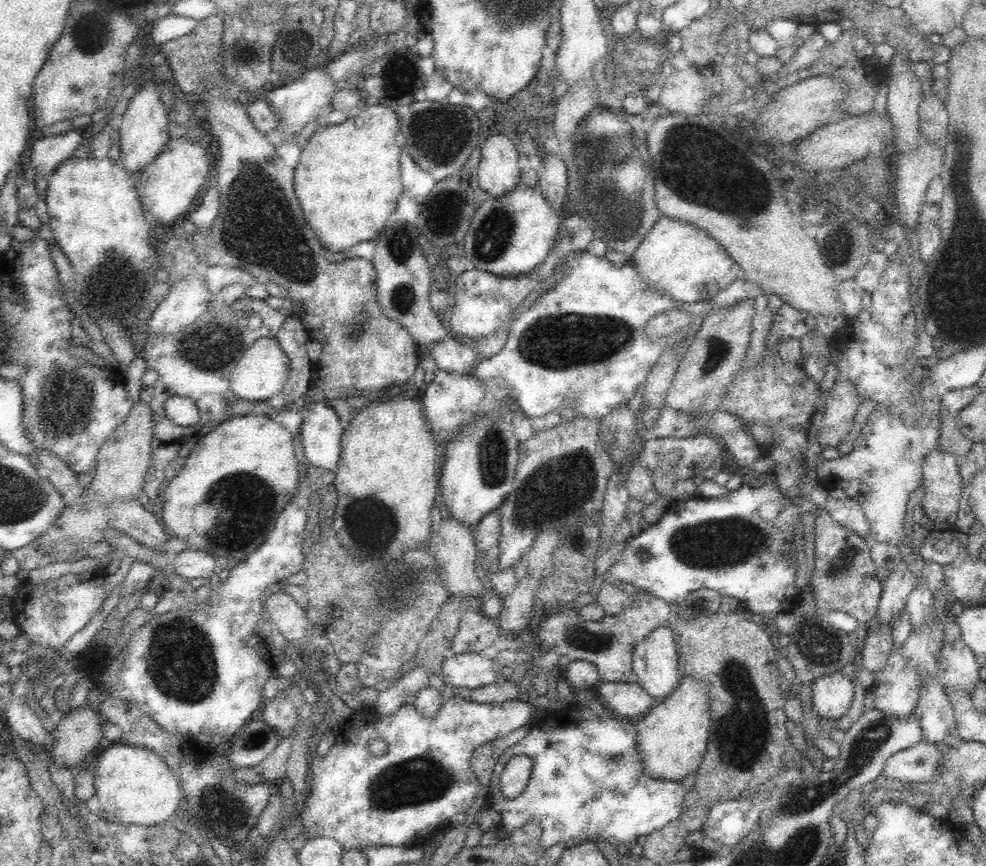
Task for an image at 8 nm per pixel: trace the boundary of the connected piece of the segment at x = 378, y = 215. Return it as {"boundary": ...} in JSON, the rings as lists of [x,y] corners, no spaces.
{"boundary":[[[375,104],[360,110],[357,116],[342,123],[326,125],[310,136],[306,147],[301,149],[295,168],[294,190],[302,212],[314,231],[314,235],[331,253],[351,250],[360,242],[376,241],[386,226],[388,218],[396,210],[398,196],[402,194],[400,182],[400,153],[402,148],[396,145],[394,137],[399,130],[399,120],[395,109]]]}

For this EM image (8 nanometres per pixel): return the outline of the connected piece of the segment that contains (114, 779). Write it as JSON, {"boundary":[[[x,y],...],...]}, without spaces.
{"boundary":[[[112,744],[102,754],[96,769],[94,789],[96,796],[108,814],[108,820],[122,824],[154,826],[170,820],[183,802],[179,780],[156,752],[126,744]]]}

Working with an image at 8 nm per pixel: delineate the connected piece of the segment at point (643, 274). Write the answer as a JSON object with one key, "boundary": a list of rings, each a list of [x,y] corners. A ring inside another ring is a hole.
{"boundary":[[[663,215],[646,234],[630,264],[638,269],[638,275],[648,285],[684,303],[710,301],[732,282],[745,278],[745,273],[710,234],[696,225]]]}

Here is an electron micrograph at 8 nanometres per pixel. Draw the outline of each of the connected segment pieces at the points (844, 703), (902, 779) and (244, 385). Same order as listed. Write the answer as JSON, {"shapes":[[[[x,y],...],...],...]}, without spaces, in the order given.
{"shapes":[[[[834,672],[811,685],[812,709],[823,721],[841,718],[848,713],[854,698],[853,679]]],[[[920,740],[915,746],[888,758],[882,775],[890,785],[934,781],[939,776],[943,752],[938,744]]],[[[275,337],[259,338],[241,355],[237,366],[233,369],[230,378],[230,388],[236,398],[251,401],[265,401],[282,390],[289,375],[291,366],[288,355],[282,350]]]]}

